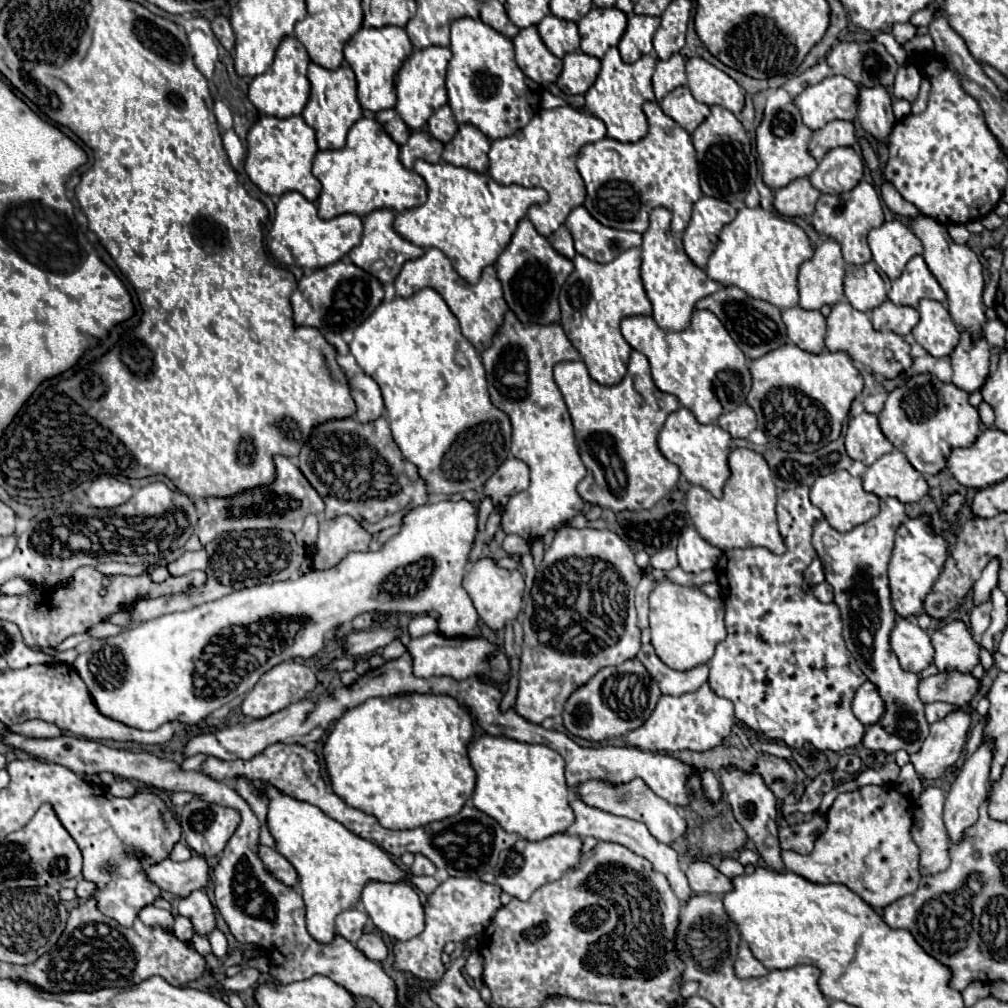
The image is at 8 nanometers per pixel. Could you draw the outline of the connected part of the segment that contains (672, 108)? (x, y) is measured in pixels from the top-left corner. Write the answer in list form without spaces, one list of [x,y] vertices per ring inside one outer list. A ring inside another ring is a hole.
[[[687,87],[673,89],[659,105],[663,113],[669,115],[675,123],[679,123],[687,133],[693,133],[709,115],[709,107],[705,103],[695,101]]]

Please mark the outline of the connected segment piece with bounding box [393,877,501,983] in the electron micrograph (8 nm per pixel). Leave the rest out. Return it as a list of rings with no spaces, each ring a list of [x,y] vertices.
[[[449,877],[445,879],[425,903],[425,929],[409,941],[393,941],[393,967],[397,971],[411,973],[415,979],[425,983],[437,983],[445,975],[445,965],[441,961],[443,945],[447,941],[465,941],[471,935],[477,935],[489,927],[497,909],[501,887],[485,883],[473,877]]]

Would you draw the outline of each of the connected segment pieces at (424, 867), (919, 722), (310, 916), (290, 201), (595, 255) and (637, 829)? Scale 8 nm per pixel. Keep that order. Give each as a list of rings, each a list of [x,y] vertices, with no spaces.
[[[415,855],[415,863],[411,865],[413,875],[435,875],[435,865],[425,855]]]
[[[883,497],[881,513],[847,533],[839,533],[825,519],[819,519],[813,525],[813,547],[823,563],[825,579],[833,587],[835,603],[843,619],[843,639],[847,649],[855,657],[865,677],[877,687],[885,703],[885,713],[879,723],[867,727],[863,745],[867,749],[887,753],[905,749],[911,755],[929,735],[929,723],[925,721],[923,703],[917,695],[919,677],[915,673],[905,673],[899,667],[899,661],[889,645],[889,633],[895,625],[895,611],[891,607],[887,579],[887,563],[895,541],[895,531],[905,517],[905,505],[901,501],[895,497]]]
[[[253,781],[251,783],[255,789],[259,789],[267,799],[269,799],[269,809],[267,809],[267,827],[275,839],[275,849],[291,861],[291,865],[297,869],[299,873],[299,887],[301,887],[301,897],[307,905],[307,931],[309,935],[317,941],[317,943],[331,943],[335,939],[335,917],[345,911],[351,909],[359,897],[361,891],[365,887],[367,881],[375,879],[375,881],[401,881],[405,877],[405,873],[389,859],[389,855],[377,847],[375,843],[357,837],[355,833],[351,833],[349,829],[345,829],[341,823],[337,823],[335,819],[327,817],[319,807],[307,803],[307,801],[299,801],[293,799],[289,795],[285,795],[283,791],[279,791],[277,787],[263,783],[263,781]]]
[[[285,193],[281,195],[275,211],[275,221],[269,233],[269,251],[271,255],[285,263],[285,265],[297,265],[301,269],[319,269],[327,267],[331,263],[341,261],[351,247],[359,245],[363,231],[363,221],[357,215],[339,215],[335,219],[321,219],[317,215],[315,203],[307,201],[301,193]]]
[[[585,207],[573,209],[565,221],[565,227],[573,235],[577,253],[597,263],[609,263],[611,259],[615,259],[617,253],[631,247],[641,247],[643,241],[639,233],[601,225],[587,213]]]
[[[571,799],[569,805],[571,805],[573,813],[575,813],[575,823],[571,823],[571,827],[565,833],[569,833],[569,835],[581,835],[581,837],[591,835],[597,841],[613,841],[613,843],[619,843],[619,845],[631,849],[635,855],[641,855],[647,861],[651,861],[653,867],[655,867],[655,871],[659,871],[659,873],[663,873],[667,877],[673,893],[679,897],[681,903],[687,903],[687,899],[691,899],[695,895],[695,891],[691,891],[691,887],[687,883],[685,873],[679,867],[679,859],[677,859],[675,849],[669,847],[669,845],[665,845],[665,843],[661,843],[661,841],[657,841],[643,823],[633,821],[633,819],[627,819],[627,817],[611,815],[607,811],[601,811],[597,807],[591,807],[591,805],[583,803],[581,799]]]

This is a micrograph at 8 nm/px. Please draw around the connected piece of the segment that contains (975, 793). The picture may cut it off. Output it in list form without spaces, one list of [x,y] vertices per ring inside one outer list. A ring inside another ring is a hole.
[[[991,739],[983,741],[979,745],[979,749],[967,757],[967,761],[963,763],[957,779],[953,781],[951,785],[951,791],[947,795],[947,801],[945,801],[945,827],[947,827],[947,833],[951,837],[953,843],[957,843],[959,839],[963,839],[963,833],[967,827],[971,827],[975,821],[977,821],[977,809],[979,805],[987,799],[987,787],[989,787],[989,769],[991,769],[991,761],[993,761],[993,751],[995,751],[995,745]]]

